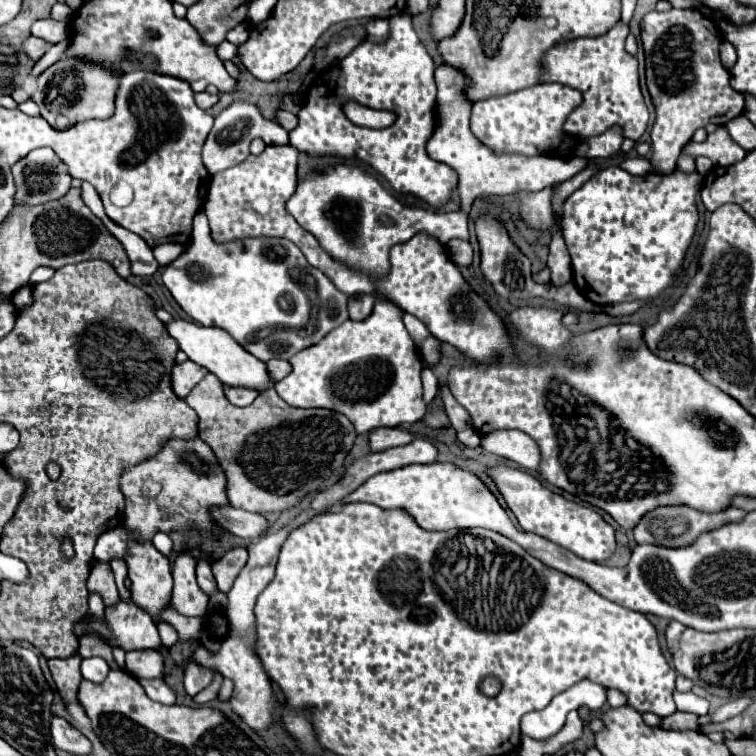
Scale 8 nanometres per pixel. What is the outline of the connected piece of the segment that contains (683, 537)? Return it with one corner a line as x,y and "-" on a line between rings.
664,507
664,509
654,509
652,513
646,513
642,521
634,529
634,539
636,543
648,543
648,545
658,545
658,547
668,547
668,549
680,549
692,545
702,533
720,529
728,523
740,523
744,519
744,509
726,509
724,513
696,513
694,509
686,507

